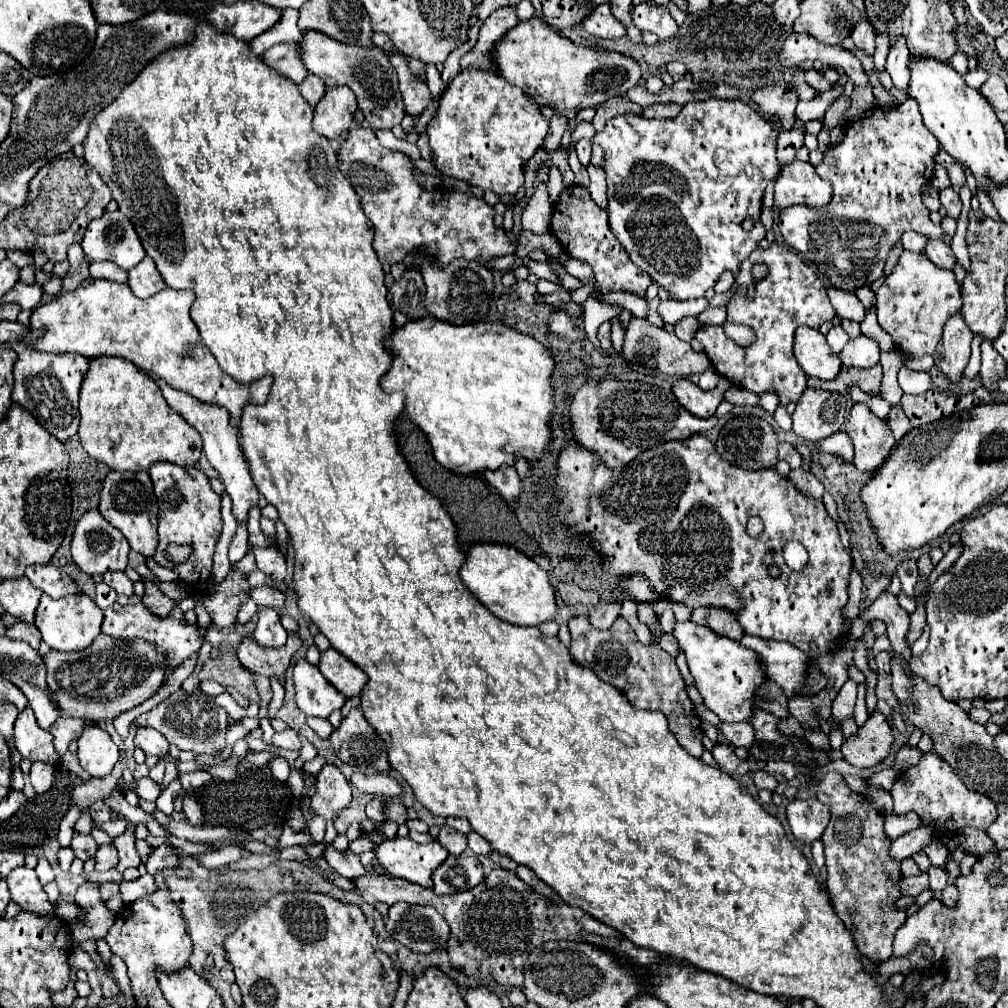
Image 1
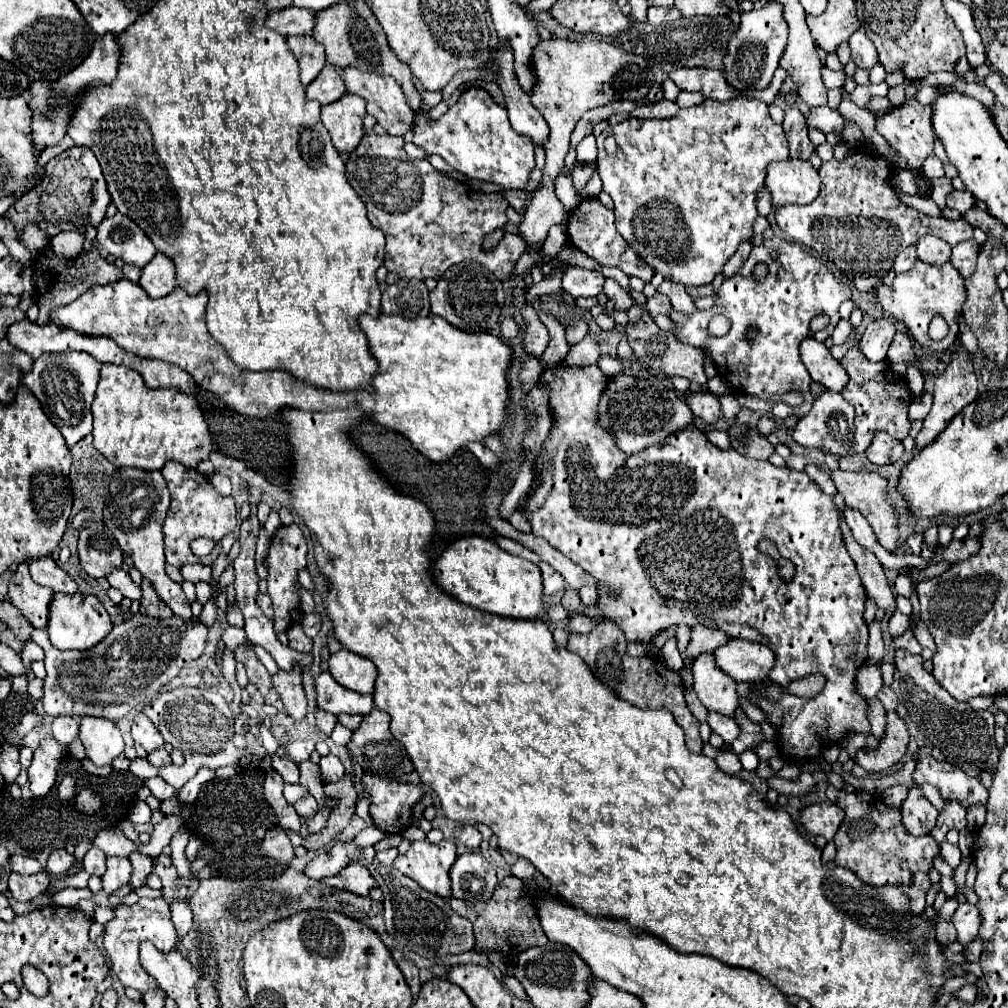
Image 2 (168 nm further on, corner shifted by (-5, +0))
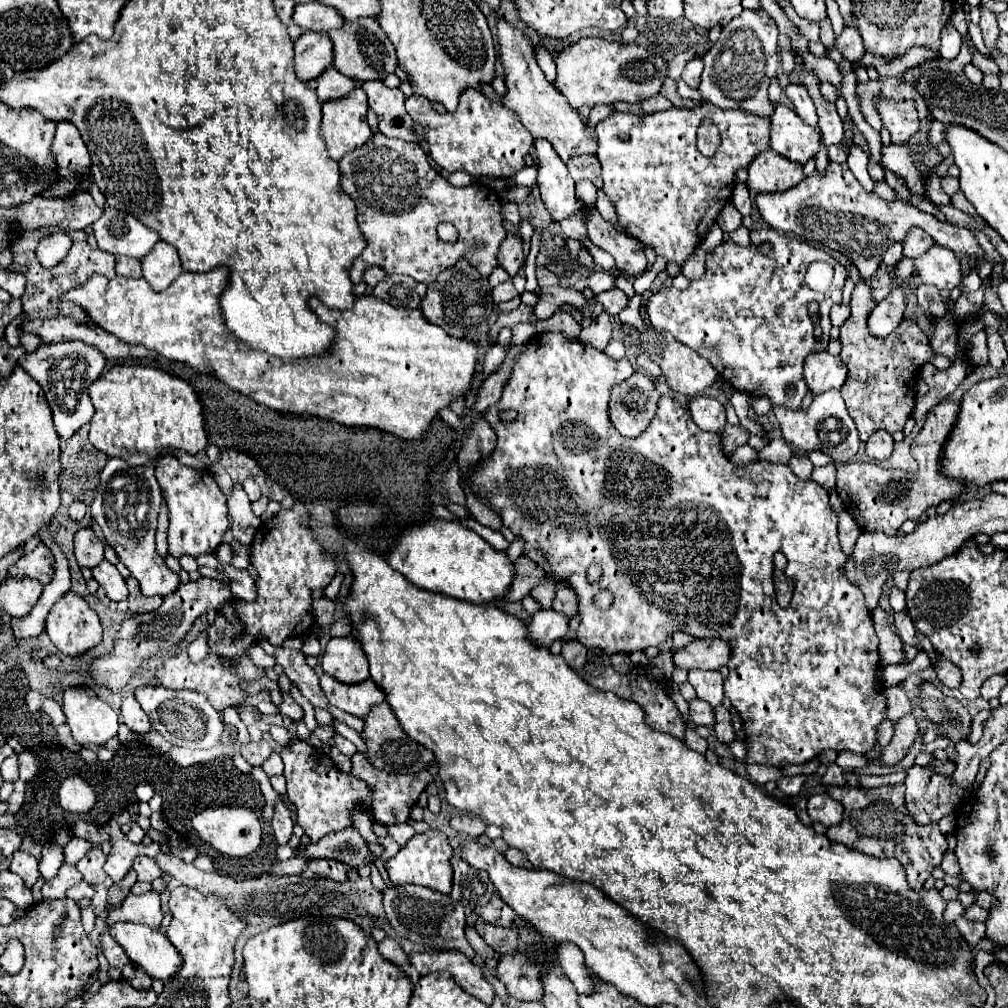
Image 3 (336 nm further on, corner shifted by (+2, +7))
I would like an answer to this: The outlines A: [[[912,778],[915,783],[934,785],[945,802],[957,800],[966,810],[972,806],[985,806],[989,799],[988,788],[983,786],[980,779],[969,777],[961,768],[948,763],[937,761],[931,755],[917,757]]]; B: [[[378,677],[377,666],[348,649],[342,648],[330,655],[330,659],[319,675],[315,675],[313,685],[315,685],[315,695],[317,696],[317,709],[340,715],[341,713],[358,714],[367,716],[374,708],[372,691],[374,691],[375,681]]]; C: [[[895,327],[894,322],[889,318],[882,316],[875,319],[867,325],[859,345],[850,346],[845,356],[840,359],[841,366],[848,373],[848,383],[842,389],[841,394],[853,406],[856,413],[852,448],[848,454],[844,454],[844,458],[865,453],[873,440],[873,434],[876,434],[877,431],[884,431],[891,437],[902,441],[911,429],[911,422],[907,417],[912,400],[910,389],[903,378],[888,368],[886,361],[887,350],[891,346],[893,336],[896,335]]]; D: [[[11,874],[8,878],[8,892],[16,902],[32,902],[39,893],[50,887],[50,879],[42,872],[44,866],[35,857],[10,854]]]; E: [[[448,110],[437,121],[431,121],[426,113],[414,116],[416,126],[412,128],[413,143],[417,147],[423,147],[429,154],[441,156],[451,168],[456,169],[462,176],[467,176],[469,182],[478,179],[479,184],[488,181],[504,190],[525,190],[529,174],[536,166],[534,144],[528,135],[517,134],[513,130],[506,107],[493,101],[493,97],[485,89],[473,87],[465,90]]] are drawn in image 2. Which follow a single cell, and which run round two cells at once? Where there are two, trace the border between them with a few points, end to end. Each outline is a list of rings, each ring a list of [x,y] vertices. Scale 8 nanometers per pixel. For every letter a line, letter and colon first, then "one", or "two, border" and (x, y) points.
A: one
B: two, border (325, 668), (338, 684), (357, 693), (371, 694)
C: two, border (858, 345), (862, 353), (871, 362), (878, 362), (881, 359), (885, 360)
D: two, border (12, 872), (20, 874), (41, 872)
E: one

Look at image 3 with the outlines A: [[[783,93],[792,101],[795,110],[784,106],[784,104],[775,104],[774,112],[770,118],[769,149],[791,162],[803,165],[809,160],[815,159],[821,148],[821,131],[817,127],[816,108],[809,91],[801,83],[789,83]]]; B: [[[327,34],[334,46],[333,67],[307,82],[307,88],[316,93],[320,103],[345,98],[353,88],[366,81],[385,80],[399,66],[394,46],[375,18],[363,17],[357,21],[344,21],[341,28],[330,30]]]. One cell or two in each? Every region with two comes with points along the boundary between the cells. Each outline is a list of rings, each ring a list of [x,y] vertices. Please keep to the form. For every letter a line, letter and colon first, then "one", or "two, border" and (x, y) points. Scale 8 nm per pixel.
A: two, border (795, 110), (795, 113), (805, 123), (817, 127)
B: two, border (332, 67), (335, 67), (343, 75), (354, 79), (358, 83)

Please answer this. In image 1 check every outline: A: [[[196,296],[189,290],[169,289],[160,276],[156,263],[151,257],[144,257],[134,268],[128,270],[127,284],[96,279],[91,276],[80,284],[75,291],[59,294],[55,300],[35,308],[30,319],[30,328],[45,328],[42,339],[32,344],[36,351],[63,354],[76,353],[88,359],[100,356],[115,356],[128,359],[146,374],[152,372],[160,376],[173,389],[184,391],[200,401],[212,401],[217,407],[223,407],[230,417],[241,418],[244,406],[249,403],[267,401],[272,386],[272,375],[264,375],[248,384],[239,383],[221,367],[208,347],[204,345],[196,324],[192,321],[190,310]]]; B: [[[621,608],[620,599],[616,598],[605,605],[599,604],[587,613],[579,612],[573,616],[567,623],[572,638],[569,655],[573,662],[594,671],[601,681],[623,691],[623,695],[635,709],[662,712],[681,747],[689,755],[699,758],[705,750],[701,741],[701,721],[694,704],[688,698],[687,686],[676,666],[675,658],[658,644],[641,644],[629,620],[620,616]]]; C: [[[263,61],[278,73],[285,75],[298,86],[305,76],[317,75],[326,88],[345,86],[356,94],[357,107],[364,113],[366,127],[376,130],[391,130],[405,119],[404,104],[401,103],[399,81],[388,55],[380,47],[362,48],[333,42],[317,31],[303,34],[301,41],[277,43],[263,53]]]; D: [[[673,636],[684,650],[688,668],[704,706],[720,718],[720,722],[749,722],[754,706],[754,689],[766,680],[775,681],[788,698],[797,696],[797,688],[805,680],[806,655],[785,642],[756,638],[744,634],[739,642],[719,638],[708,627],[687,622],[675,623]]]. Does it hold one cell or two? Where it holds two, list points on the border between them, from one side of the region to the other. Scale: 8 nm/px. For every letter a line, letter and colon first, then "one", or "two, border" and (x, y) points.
A: two, border (127, 283), (129, 289), (140, 298), (150, 296), (166, 287)
B: two, border (586, 613), (588, 621), (598, 629), (606, 629), (619, 615)
C: two, border (299, 42), (301, 58), (309, 73)
D: two, border (739, 641), (763, 665), (763, 672), (767, 679)

